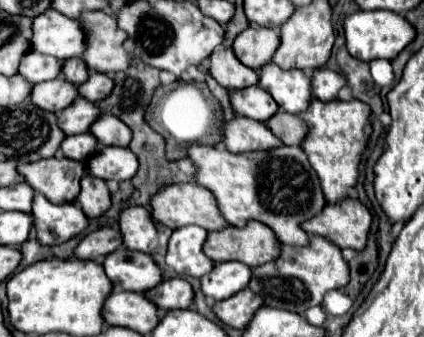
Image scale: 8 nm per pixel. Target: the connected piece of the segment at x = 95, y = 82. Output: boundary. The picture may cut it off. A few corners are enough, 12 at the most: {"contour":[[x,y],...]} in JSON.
{"contour":[[102,72],[78,86],[82,98],[104,100],[112,92],[112,78]]}

